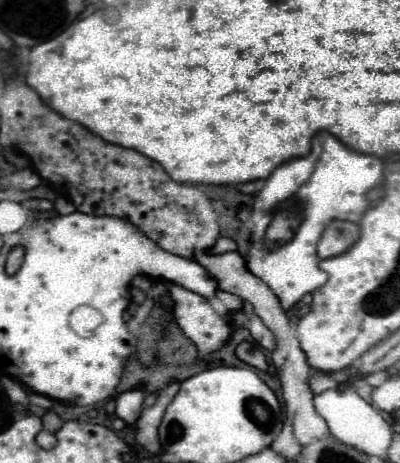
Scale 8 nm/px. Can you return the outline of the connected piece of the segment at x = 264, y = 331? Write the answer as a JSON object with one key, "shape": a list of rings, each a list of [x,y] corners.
{"shape":[[[256,314],[250,316],[250,320],[248,320],[248,330],[250,330],[250,334],[252,334],[252,338],[254,338],[254,342],[256,342],[258,346],[262,346],[262,348],[266,348],[266,350],[272,350],[272,348],[276,346],[272,332],[264,326],[264,322],[262,322]]]}

